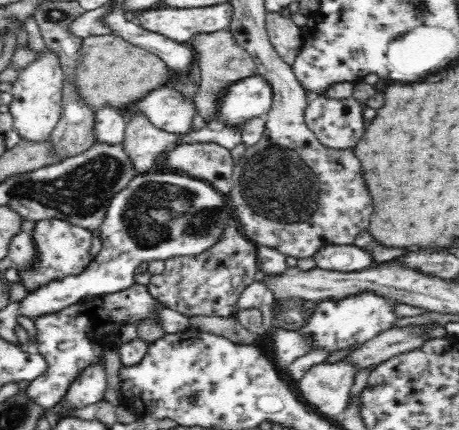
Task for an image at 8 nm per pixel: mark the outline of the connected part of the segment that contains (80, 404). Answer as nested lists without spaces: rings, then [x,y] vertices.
[[[105,364],[89,366],[77,381],[68,386],[65,394],[65,406],[69,413],[78,408],[87,408],[104,400],[107,381],[105,377]]]

